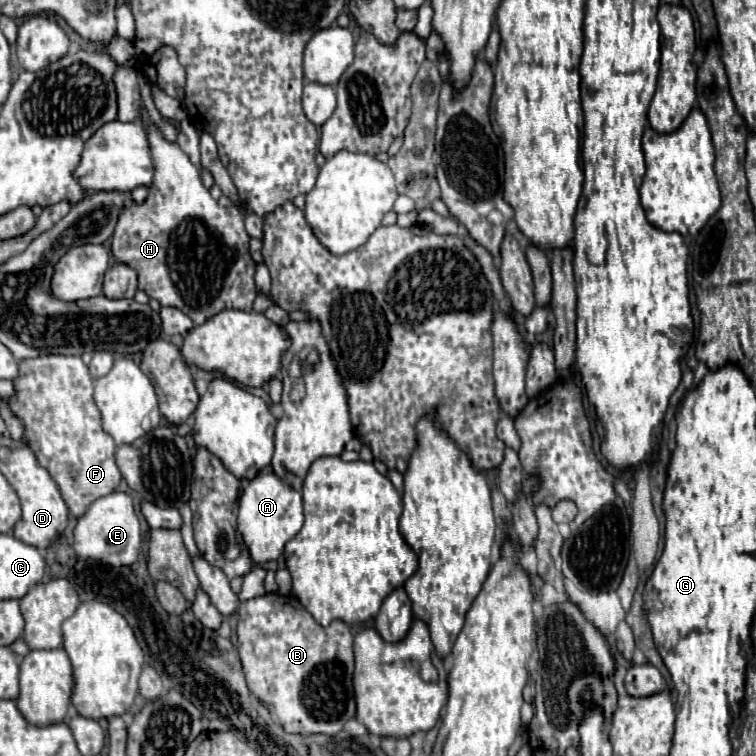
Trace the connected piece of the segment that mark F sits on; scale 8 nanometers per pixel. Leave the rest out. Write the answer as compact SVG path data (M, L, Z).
M38 356L38 358L20 360L18 370L20 374L12 380L14 394L2 402L10 408L10 412L16 418L22 420L26 444L36 454L38 464L46 468L52 480L56 482L70 514L80 518L84 516L84 512L94 500L106 494L112 494L122 480L122 474L114 462L116 444L112 436L102 430L100 410L92 398L94 384L92 384L88 366L82 362L82 358L76 358L76 356Z

